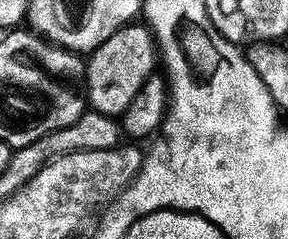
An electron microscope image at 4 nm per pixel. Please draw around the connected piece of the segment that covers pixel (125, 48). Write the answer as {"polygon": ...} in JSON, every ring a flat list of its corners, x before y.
{"polygon":[[140,22,125,24,87,57,84,82,86,100,91,111,113,118,123,117,126,106,134,102,134,94,154,75,158,68,158,47,152,29]]}

